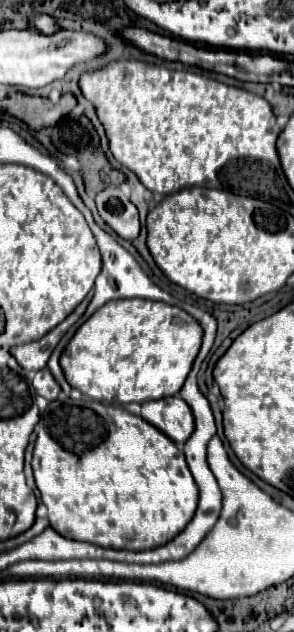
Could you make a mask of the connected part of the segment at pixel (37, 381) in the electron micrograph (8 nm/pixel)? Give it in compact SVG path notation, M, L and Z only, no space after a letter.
M39 369L39 371L35 373L33 387L35 387L35 391L37 391L41 397L45 397L47 401L55 401L57 395L61 393L61 387L55 383L53 375L49 373L49 369Z

